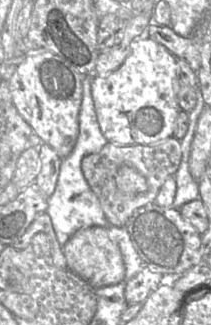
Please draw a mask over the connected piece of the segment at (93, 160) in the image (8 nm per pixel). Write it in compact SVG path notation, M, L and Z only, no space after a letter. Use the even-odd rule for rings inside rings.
M174 136L150 145L117 145L107 142L97 153L86 155L81 170L91 190L97 196L106 220L113 226L123 227L133 212L154 202L156 195L169 176L174 176L181 162L180 140ZM122 165L135 168L147 182L147 190L136 195L125 195L117 189L115 176Z

